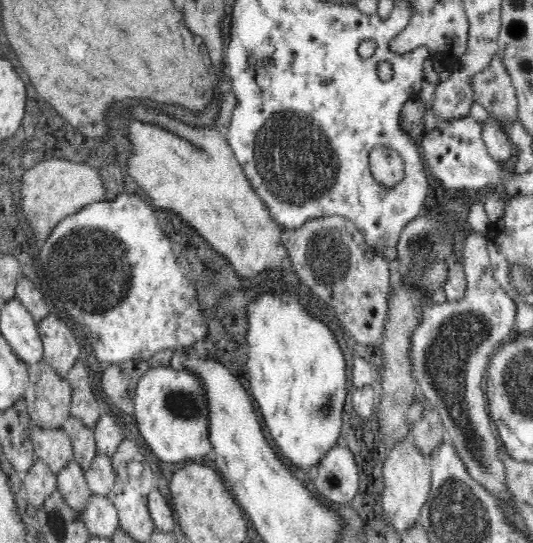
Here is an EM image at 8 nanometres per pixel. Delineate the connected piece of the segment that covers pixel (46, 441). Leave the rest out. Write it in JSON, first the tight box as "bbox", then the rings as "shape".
{"bbox":[30,426,74,475],"shape":[[[34,426],[30,431],[34,456],[46,462],[50,471],[54,475],[58,475],[60,470],[65,469],[65,466],[74,459],[68,433],[64,428],[43,429],[40,426]]]}

